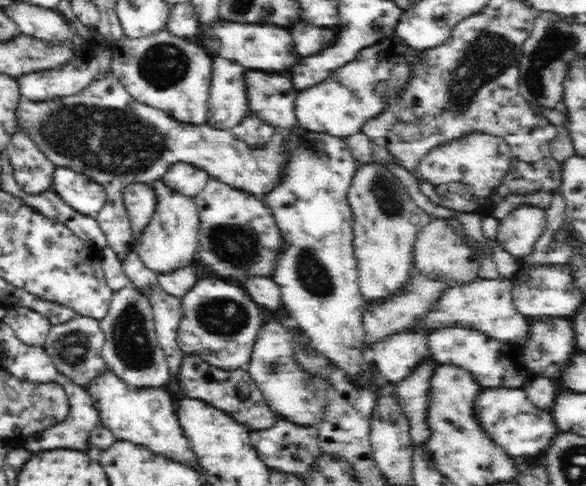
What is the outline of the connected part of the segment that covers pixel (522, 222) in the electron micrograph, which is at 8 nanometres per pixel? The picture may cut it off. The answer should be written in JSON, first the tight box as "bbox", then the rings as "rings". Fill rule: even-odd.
{"bbox":[496,202,547,257],"rings":[[[530,202],[518,204],[505,219],[500,220],[496,240],[516,257],[532,251],[547,225],[544,208]]]}

